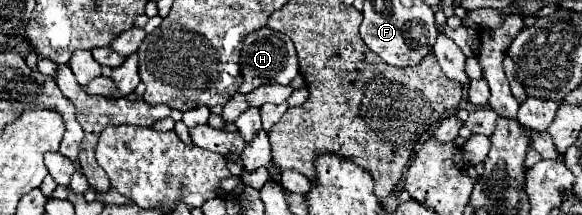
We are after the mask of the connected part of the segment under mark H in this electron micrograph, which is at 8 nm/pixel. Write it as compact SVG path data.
M262 28L246 36L246 44L242 46L242 76L244 84L240 86L240 94L250 94L262 84L290 84L298 76L298 56L294 50L294 42L288 40L286 34L274 32L270 28Z

